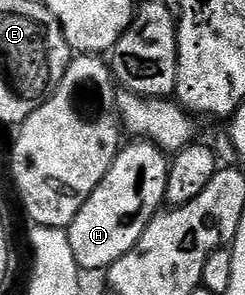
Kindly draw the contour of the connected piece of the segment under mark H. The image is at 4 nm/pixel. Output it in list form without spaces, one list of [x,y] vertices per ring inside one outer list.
[[[131,141],[116,155],[101,185],[93,189],[89,201],[81,205],[77,217],[66,228],[73,257],[84,272],[102,272],[112,267],[133,249],[133,245],[137,245],[149,221],[164,206],[168,166],[168,156],[150,141]]]

